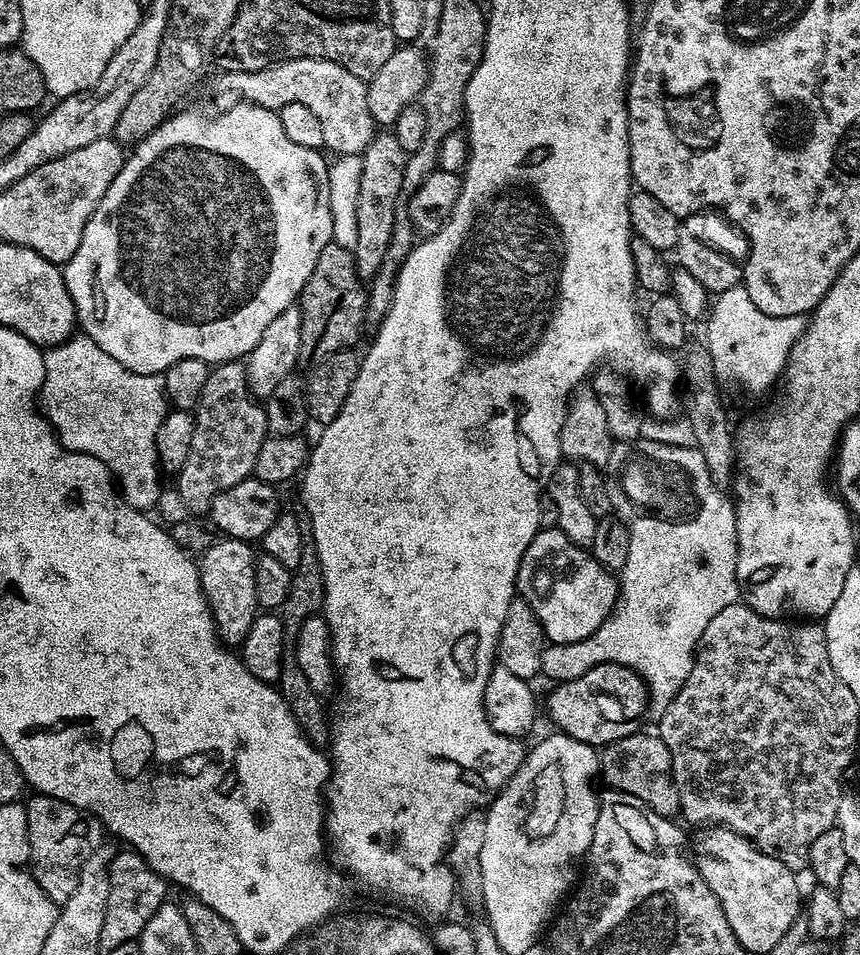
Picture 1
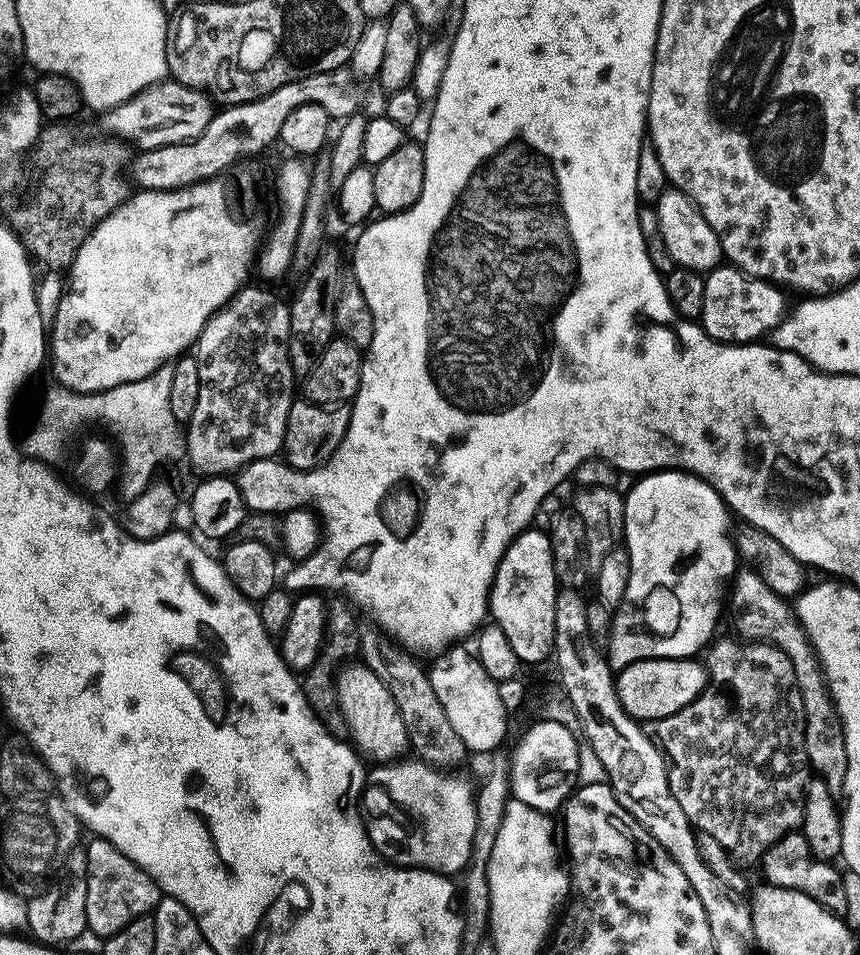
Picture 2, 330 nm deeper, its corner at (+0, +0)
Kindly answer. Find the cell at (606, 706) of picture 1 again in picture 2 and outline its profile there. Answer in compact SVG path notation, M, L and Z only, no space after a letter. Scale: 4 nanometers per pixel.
M699 659L671 660L639 660L630 666L619 669L616 676L616 693L622 706L637 722L661 720L670 714L678 714L690 702L700 697L708 684L708 670Z

